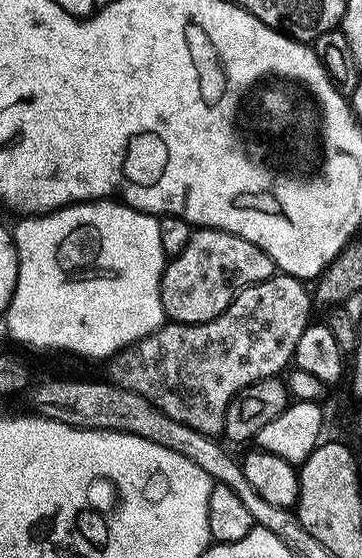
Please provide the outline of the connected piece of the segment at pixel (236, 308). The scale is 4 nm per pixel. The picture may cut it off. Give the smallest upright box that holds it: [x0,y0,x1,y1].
[110,276,312,439]

